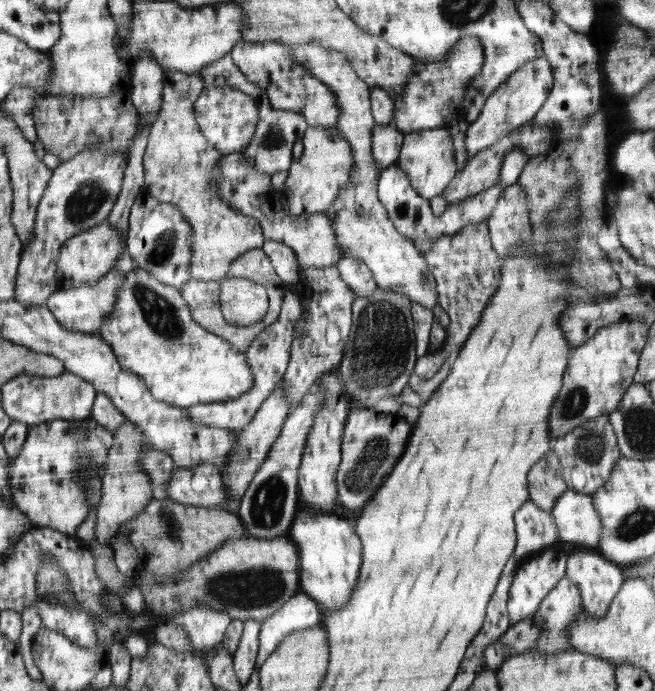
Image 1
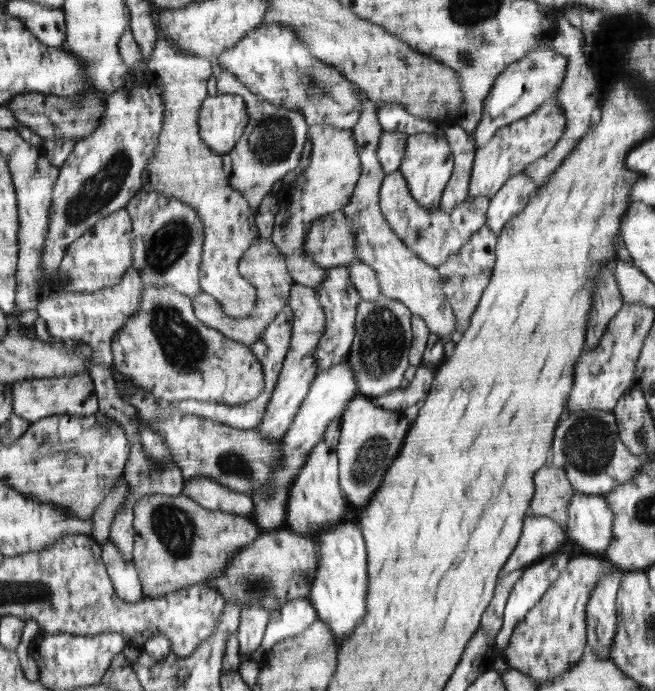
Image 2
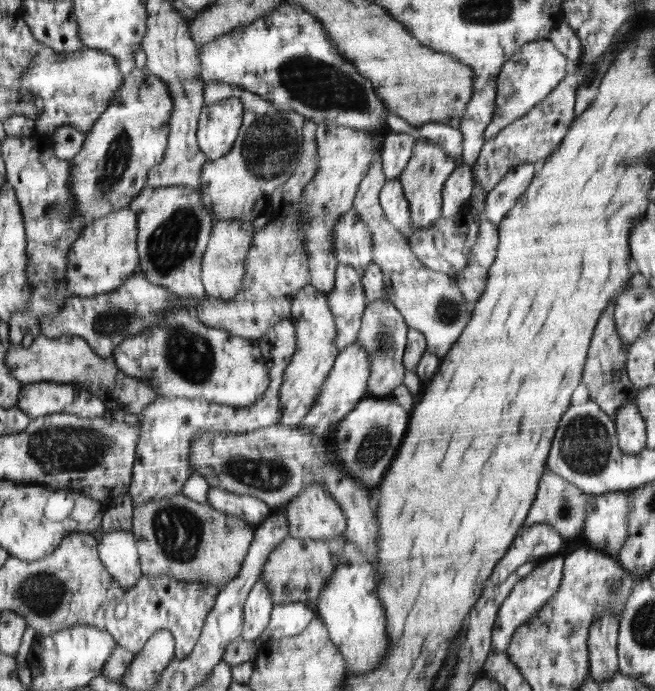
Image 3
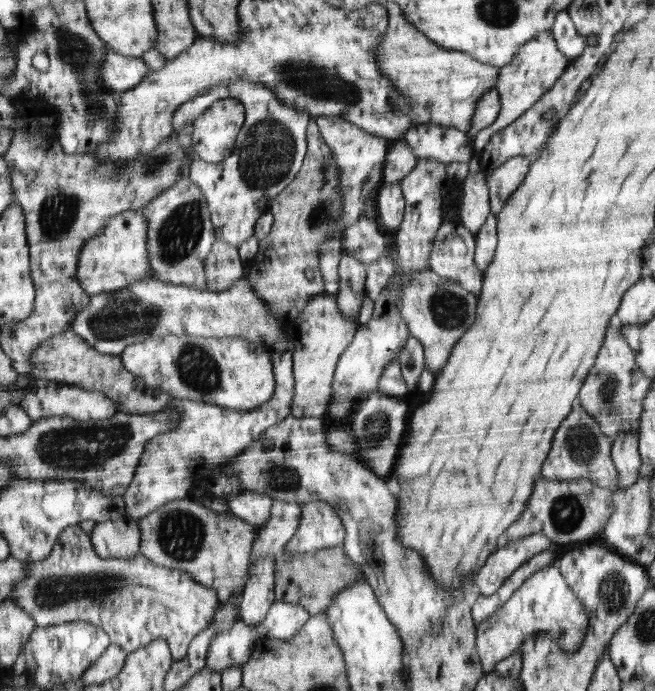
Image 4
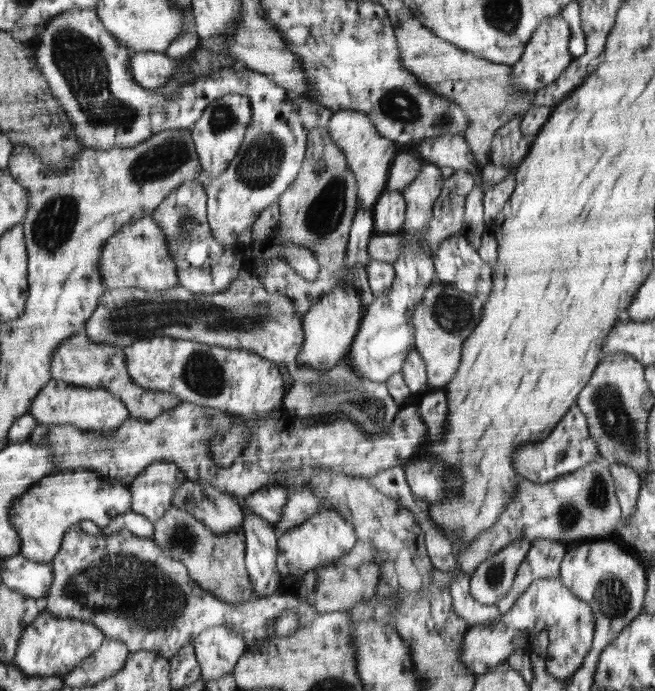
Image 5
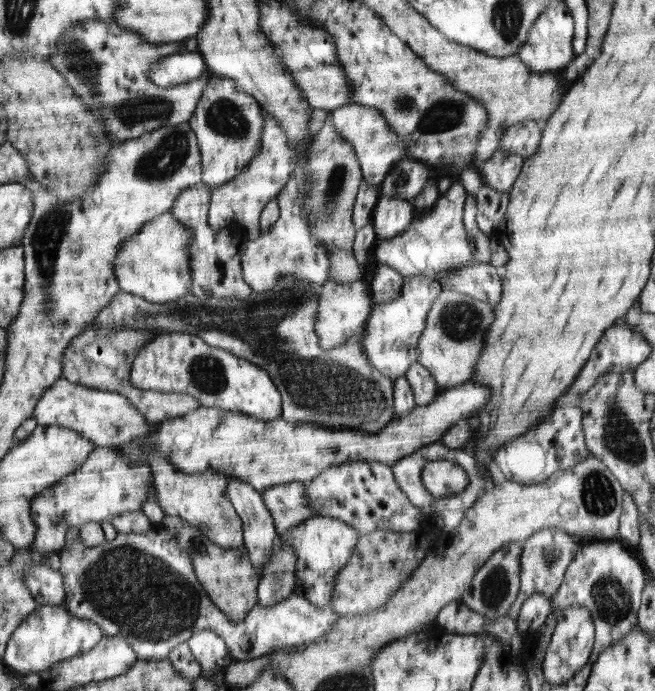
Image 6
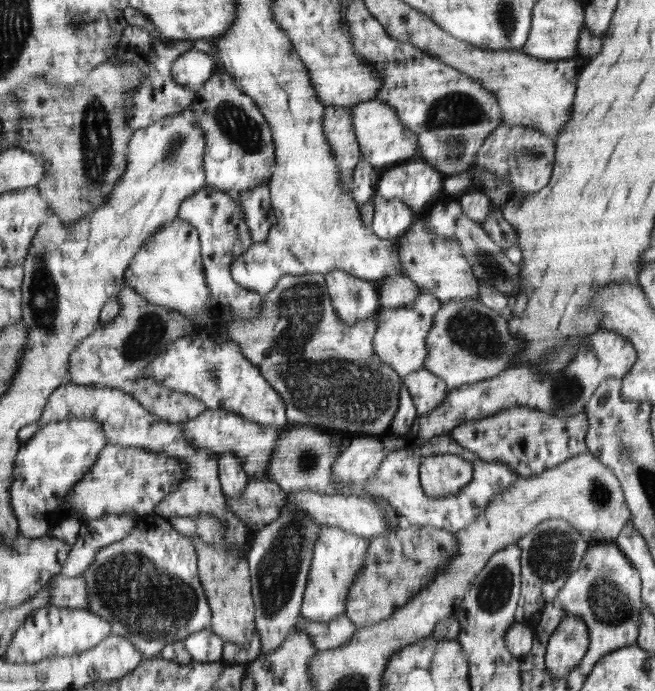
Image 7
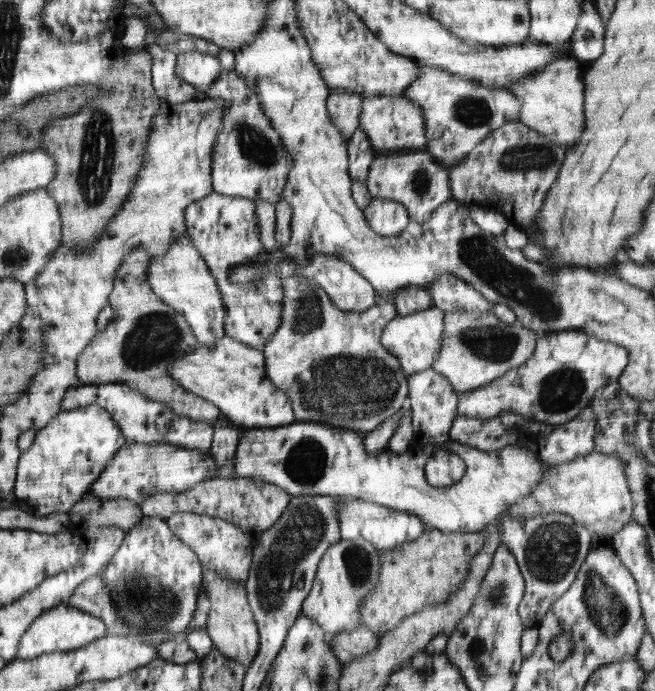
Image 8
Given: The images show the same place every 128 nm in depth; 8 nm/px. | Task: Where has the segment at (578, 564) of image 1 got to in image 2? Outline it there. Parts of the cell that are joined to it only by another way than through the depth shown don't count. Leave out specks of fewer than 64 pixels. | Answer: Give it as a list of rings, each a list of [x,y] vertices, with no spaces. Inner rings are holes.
[[[613,567],[599,580],[587,604],[587,642],[600,659],[608,660],[617,631],[617,592],[624,571]]]

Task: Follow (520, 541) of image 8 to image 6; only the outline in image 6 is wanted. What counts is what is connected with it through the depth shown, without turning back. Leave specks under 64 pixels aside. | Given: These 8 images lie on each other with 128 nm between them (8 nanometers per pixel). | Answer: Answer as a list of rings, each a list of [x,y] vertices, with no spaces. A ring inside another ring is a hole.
[[[547,528],[536,532],[532,537],[528,537],[522,542],[522,572],[519,574],[520,582],[519,594],[515,604],[508,612],[508,616],[516,619],[523,608],[524,601],[535,594],[553,595],[558,592],[559,586],[563,584],[567,574],[567,568],[575,560],[578,553],[578,542],[562,529]]]

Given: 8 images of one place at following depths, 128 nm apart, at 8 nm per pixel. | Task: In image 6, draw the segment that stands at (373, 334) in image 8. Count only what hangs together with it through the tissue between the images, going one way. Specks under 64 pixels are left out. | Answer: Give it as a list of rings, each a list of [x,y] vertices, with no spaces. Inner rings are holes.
[[[284,278],[280,286],[269,292],[254,293],[248,299],[214,299],[209,295],[203,297],[188,294],[178,301],[156,304],[148,302],[138,295],[122,291],[114,300],[103,308],[95,321],[95,328],[100,329],[152,329],[164,333],[183,332],[198,335],[210,346],[220,347],[247,359],[250,363],[264,368],[274,379],[282,395],[283,414],[286,422],[295,424],[311,424],[326,427],[349,428],[371,434],[386,428],[386,424],[394,418],[394,380],[382,374],[370,362],[360,341],[348,341],[335,346],[332,350],[324,350],[319,343],[316,332],[316,321],[319,314],[319,286],[306,280],[290,280]]]

